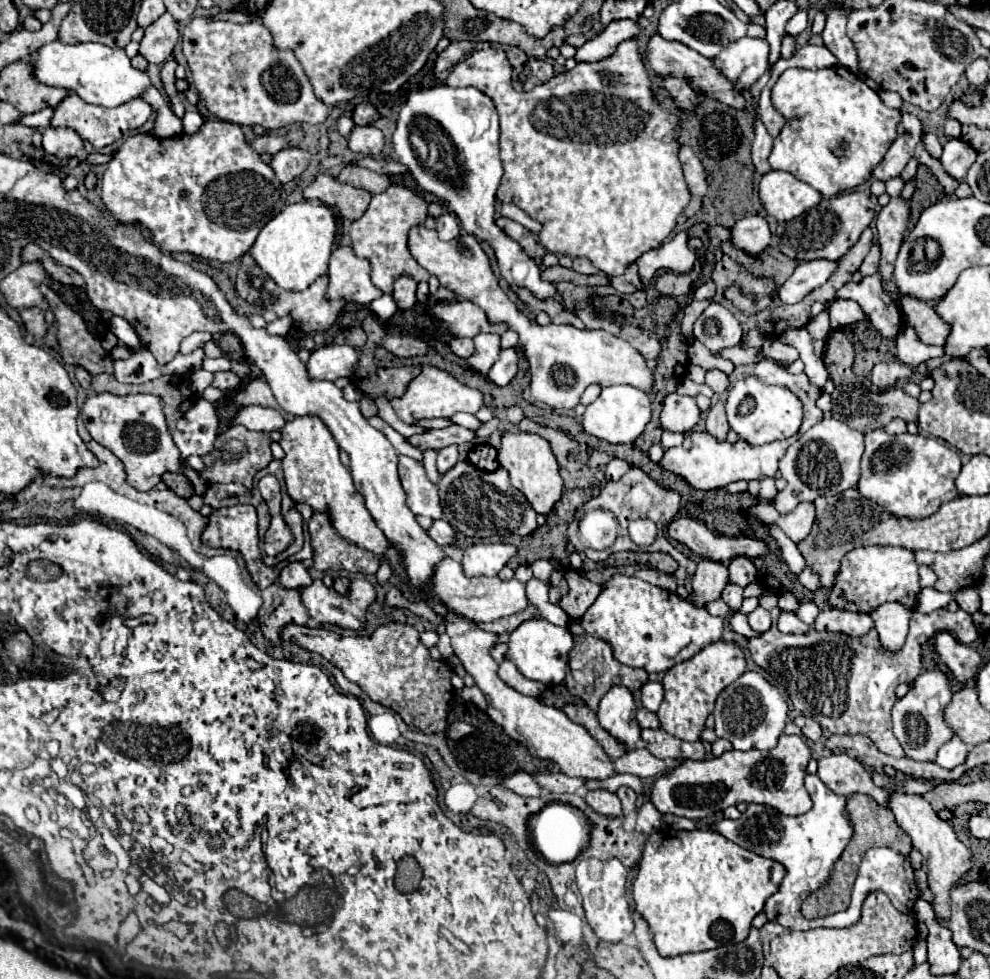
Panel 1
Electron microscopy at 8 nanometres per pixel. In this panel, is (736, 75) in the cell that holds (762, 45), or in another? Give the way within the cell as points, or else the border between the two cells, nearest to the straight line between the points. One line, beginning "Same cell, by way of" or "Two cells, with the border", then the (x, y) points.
Same cell, by way of (736, 60)

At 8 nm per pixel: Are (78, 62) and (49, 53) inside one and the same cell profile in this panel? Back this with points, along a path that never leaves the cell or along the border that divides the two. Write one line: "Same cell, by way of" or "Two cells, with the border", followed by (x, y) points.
Same cell, by way of (63, 55)

